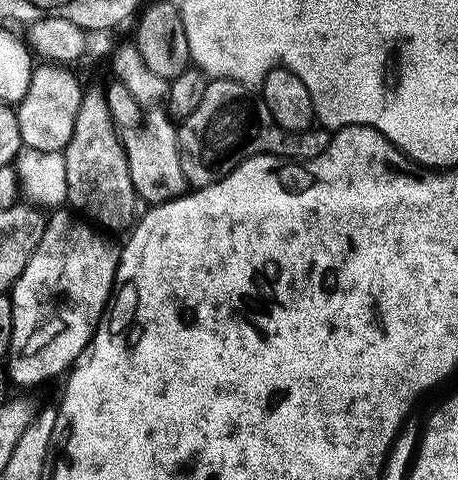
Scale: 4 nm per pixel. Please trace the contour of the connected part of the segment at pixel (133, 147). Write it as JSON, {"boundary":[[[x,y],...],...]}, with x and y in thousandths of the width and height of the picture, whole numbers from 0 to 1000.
{"boundary":[[[251,171],[247,179],[236,190],[240,240],[249,246],[249,263],[258,267],[258,281],[275,310],[288,385],[301,410],[328,427],[343,427],[408,404],[410,383],[393,344],[389,265],[382,250],[360,229],[308,223],[266,173]]]}

